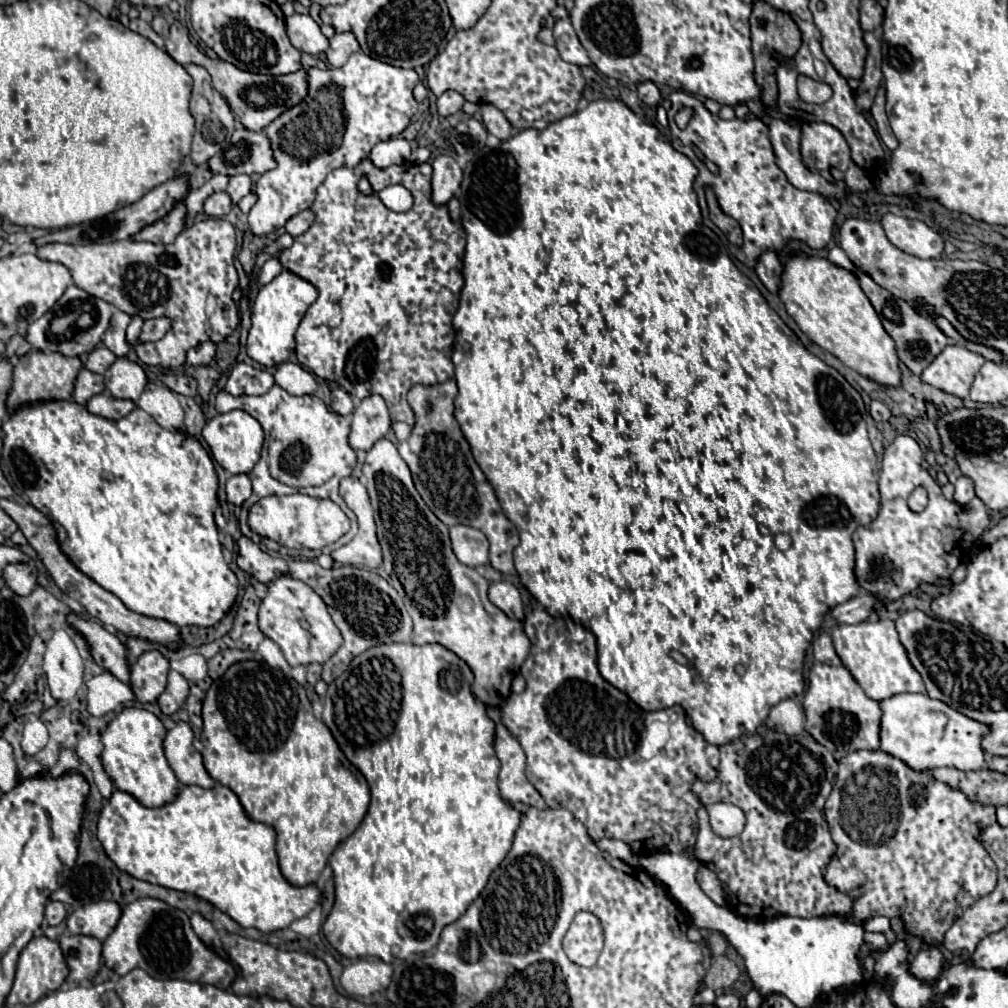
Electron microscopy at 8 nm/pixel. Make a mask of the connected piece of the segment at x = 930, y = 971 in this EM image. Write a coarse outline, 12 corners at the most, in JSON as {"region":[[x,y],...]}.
{"region":[[938,948],[920,950],[910,972],[932,982],[942,970]]}

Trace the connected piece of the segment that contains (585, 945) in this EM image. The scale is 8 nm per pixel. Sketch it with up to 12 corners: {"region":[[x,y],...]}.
{"region":[[580,912],[564,936],[566,956],[594,966],[602,924]]}

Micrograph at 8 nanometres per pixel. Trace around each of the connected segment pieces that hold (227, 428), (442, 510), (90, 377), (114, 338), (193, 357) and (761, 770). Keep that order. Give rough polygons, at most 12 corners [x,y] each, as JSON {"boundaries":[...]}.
{"boundaries":[[[244,410],[214,416],[202,430],[230,474],[260,460],[262,426]],[[456,382],[414,386],[398,444],[446,524],[486,534],[514,574],[512,524],[454,418]],[[82,368],[72,400],[86,404],[104,392],[104,378]],[[116,310],[102,338],[118,358],[126,358],[132,316]],[[204,344],[188,350],[188,364],[212,362],[216,344]],[[810,734],[720,746],[695,856],[738,916],[852,916],[824,880],[838,762]]]}

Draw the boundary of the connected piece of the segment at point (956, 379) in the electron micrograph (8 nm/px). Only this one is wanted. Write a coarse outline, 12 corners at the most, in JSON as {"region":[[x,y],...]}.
{"region":[[946,346],[922,372],[922,380],[968,398],[984,356]]}

